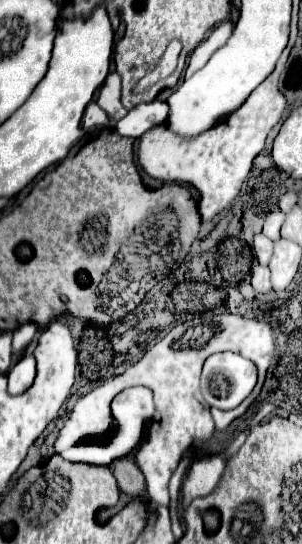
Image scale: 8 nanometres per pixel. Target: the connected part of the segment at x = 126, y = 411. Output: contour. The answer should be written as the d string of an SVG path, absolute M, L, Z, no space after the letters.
M147 387L125 389L111 403L111 413L113 413L113 421L115 421L115 429L117 431L111 433L109 441L105 445L101 445L101 443L79 443L79 445L73 445L73 447L65 449L61 453L61 457L67 459L67 461L81 461L81 463L93 463L93 465L109 465L113 459L119 459L119 457L131 453L139 445L139 441L143 437L143 431L148 427L154 411L153 395L151 395L151 391Z

